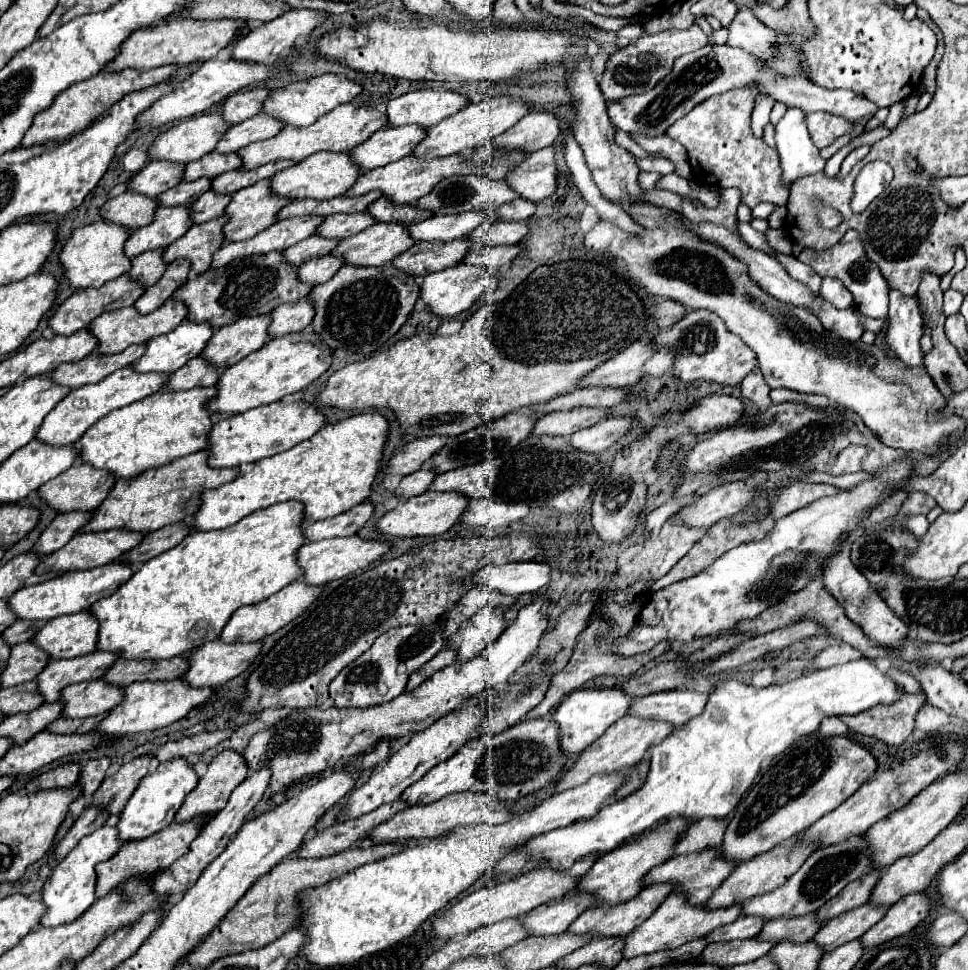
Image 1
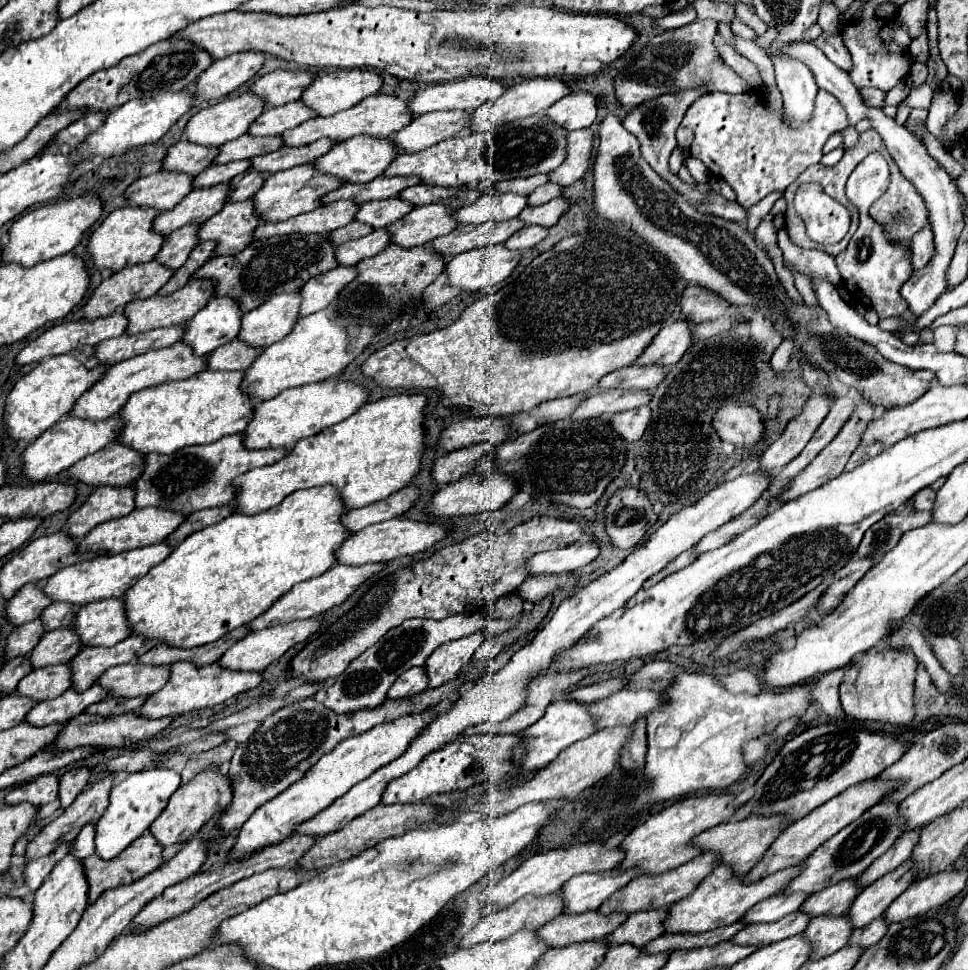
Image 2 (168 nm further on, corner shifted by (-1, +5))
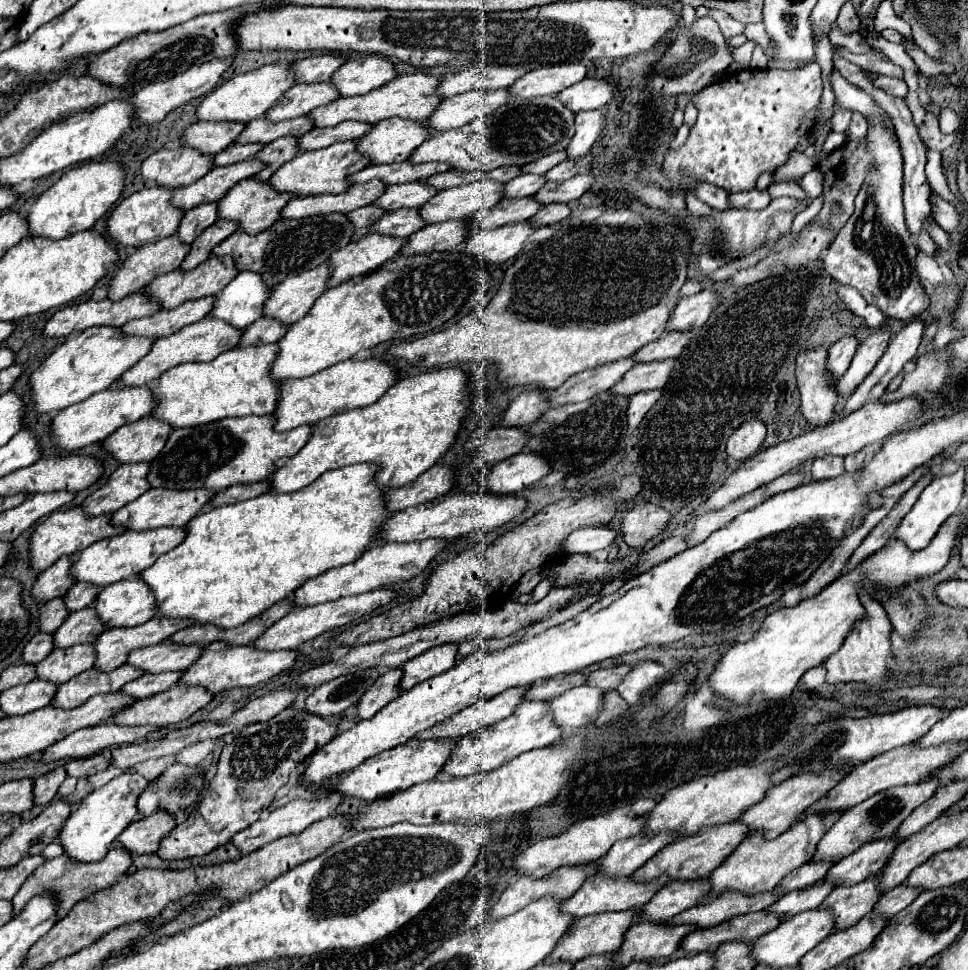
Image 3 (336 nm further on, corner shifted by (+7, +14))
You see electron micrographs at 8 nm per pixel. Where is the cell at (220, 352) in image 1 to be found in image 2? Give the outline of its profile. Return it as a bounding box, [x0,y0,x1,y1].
[236,293,298,349]

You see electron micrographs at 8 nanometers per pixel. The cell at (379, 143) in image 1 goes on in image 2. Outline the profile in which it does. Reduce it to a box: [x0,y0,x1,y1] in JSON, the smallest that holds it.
[390,111,470,153]

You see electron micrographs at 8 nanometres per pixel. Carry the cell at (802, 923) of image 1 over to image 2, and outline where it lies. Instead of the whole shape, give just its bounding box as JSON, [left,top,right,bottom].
[800,879,860,917]

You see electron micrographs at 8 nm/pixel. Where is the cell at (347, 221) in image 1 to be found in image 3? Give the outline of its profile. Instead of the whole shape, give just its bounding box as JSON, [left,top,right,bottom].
[376,182,438,212]

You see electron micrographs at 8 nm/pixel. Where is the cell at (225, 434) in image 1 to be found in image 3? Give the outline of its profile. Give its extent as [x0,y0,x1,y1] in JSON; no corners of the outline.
[276,358,400,432]

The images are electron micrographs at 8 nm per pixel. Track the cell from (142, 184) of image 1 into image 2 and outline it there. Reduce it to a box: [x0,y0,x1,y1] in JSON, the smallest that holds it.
[162,141,216,177]

